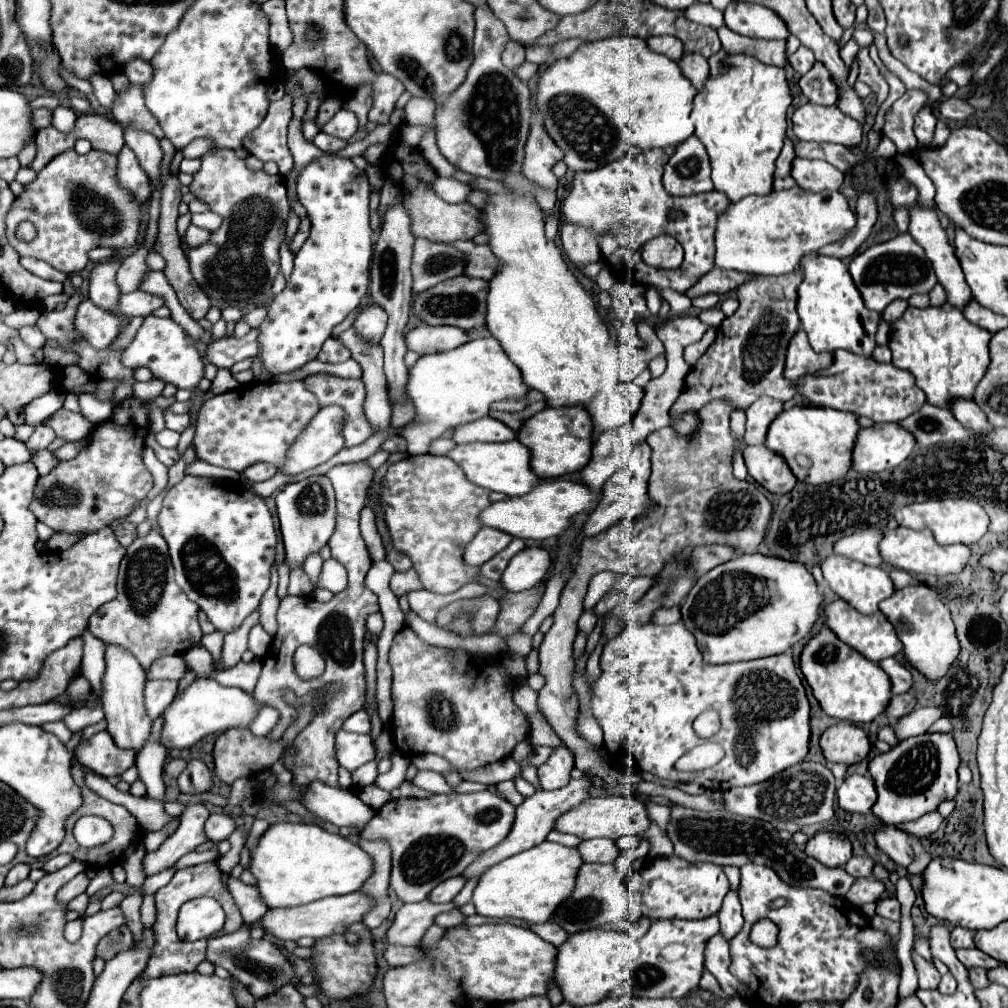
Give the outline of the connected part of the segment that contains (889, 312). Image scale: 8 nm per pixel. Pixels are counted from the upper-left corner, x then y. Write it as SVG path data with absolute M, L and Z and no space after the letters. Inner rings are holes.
M893 300L885 310L883 310L883 318L885 322L893 322L897 320L905 310L907 310L908 302L906 300Z

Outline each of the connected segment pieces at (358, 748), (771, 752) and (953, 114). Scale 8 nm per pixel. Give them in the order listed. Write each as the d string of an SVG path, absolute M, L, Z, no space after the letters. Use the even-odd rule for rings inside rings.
M339 730L335 750L337 750L339 766L347 768L349 772L357 770L359 766L375 758L375 748L373 748L371 736L367 734L351 734L351 732Z
M651 622L639 628L627 626L619 636L609 640L603 648L599 666L601 676L591 688L591 712L603 730L605 750L617 752L621 748L627 748L641 770L651 772L661 780L695 782L701 788L725 792L733 786L751 786L769 780L777 772L803 762L809 752L811 706L805 694L805 686L797 674L795 660L789 652L751 662L707 664L695 644L695 638L691 632L687 632L683 622L671 626L659 626ZM705 710L715 710L721 718L721 730L711 736L709 742L721 744L725 756L711 768L697 772L679 772L675 770L675 762L691 748L705 742L693 730L695 716Z
M957 96L939 102L939 104L937 104L937 110L939 110L939 114L941 114L943 118L947 118L947 120L967 120L967 116L973 116L973 114L975 114L973 108L971 108L967 102L959 100Z

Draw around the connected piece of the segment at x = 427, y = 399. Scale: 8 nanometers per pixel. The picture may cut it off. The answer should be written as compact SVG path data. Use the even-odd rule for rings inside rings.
M493 336L471 340L459 348L421 356L409 370L407 394L417 408L419 424L409 424L401 430L407 440L407 452L411 456L429 450L429 444L437 440L447 428L467 424L487 416L489 404L497 400L525 400L529 388L521 378L519 368L503 352L499 340Z

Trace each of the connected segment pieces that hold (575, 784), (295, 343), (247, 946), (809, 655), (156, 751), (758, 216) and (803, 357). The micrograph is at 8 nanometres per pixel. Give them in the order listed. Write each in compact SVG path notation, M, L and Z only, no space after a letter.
M581 778L581 780L571 780L571 782L569 782L565 788L561 788L561 790L551 790L551 792L541 790L541 792L535 792L531 798L525 798L525 800L517 806L515 822L513 822L513 828L511 828L511 832L507 834L507 838L505 838L501 844L497 844L495 848L487 850L487 852L483 852L479 858L475 858L475 860L465 868L465 872L463 872L461 876L463 876L465 880L479 878L479 876L481 876L487 868L491 868L493 864L497 864L497 862L501 862L501 860L505 860L505 858L509 858L509 856L513 856L513 854L519 854L519 852L523 852L523 850L529 850L531 846L537 846L539 842L543 842L543 840L547 838L547 834L553 830L551 824L555 822L555 818L557 818L559 814L571 810L573 806L577 806L579 802L583 802L583 800L587 798L587 788L589 788L587 778Z
M323 154L297 176L297 196L311 220L311 234L295 254L295 268L281 294L273 298L265 320L257 326L259 358L267 372L293 372L317 358L333 328L351 314L369 288L373 240L369 228L367 174L349 158Z
M241 926L233 934L211 938L207 944L207 960L213 966L227 968L239 982L243 982L251 990L255 998L263 998L265 994L277 992L283 984L293 984L297 980L291 964L281 954L281 950L275 944L271 944L267 938L263 940L249 938L249 932L245 926Z
M821 628L821 632L807 642L801 654L801 670L823 712L833 718L861 724L871 722L875 716L885 712L891 700L891 678L887 672L849 644L841 642L829 628Z
M153 720L151 736L143 744L143 748L137 752L137 770L139 770L139 780L147 786L147 794L151 798L163 800L165 784L163 784L163 764L167 758L167 748L159 744L159 732L161 732L163 720Z
M795 186L795 188L783 190L783 192L775 192L775 190L773 190L773 192L769 192L767 196L747 196L747 198L743 198L743 200L739 200L739 202L731 204L731 206L719 216L719 220L717 220L717 230L715 230L715 260L713 260L713 264L715 264L717 268L723 268L723 270L755 272L755 274L763 274L763 276L787 274L787 272L793 272L793 270L799 266L799 262L801 262L801 258L803 258L805 254L817 252L821 246L841 240L853 226L855 226L855 214L849 210L849 204L847 204L847 200L845 200L845 196L843 196L841 192L819 192L819 194L815 194L815 192L809 192L809 190L803 190L803 188Z
M799 328L799 332L791 338L791 346L787 348L787 380L795 382L805 374L815 374L821 368L827 368L833 360L831 352L815 352L809 342L805 332Z

